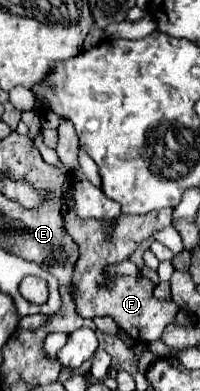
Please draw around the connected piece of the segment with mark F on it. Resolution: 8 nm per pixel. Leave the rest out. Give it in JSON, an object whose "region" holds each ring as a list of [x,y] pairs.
{"region":[[[172,207],[166,211],[150,211],[146,215],[120,215],[114,219],[114,231],[106,235],[102,231],[102,221],[96,219],[80,219],[70,209],[66,215],[66,231],[78,243],[80,257],[74,267],[72,277],[72,301],[76,303],[76,313],[80,317],[112,317],[118,327],[138,343],[152,343],[162,337],[162,331],[168,323],[174,321],[180,307],[170,301],[160,301],[154,297],[154,283],[146,277],[114,277],[110,281],[104,279],[104,267],[110,263],[120,263],[130,257],[130,253],[154,231],[160,231],[172,223]]]}

